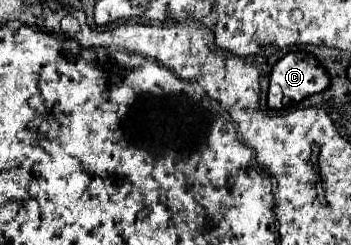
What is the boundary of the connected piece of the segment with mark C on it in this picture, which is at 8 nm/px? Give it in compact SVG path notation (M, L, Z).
M287 53L275 63L269 77L267 107L287 109L301 99L329 87L329 77L319 61L309 53Z

